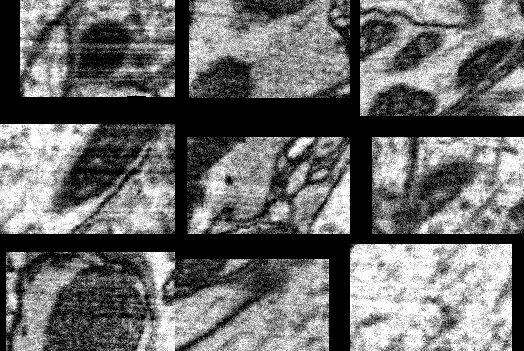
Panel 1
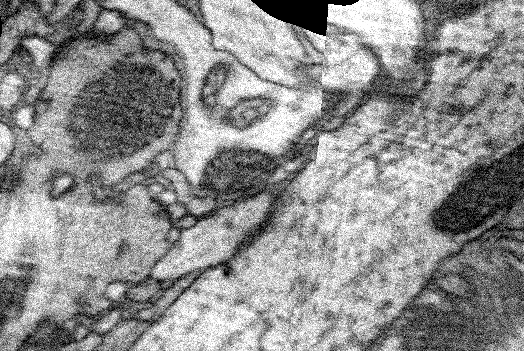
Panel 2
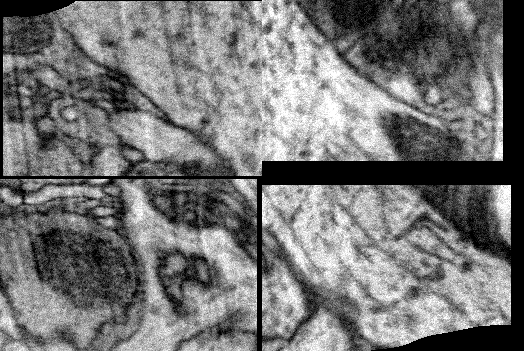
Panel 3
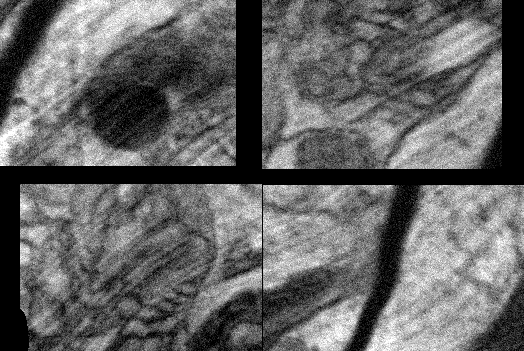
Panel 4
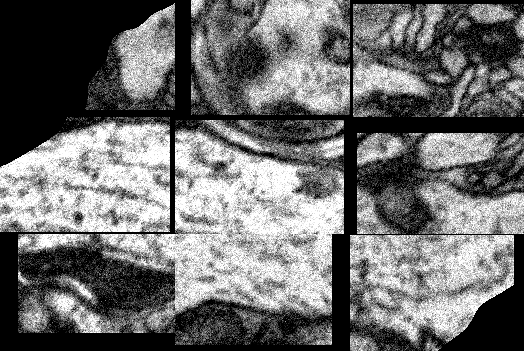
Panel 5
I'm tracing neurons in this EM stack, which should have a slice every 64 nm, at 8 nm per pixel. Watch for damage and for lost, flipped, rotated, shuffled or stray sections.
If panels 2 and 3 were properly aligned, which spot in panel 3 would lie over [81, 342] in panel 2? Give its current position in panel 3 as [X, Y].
[31, 63]

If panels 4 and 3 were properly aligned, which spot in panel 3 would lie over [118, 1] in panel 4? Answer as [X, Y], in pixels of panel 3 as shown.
[357, 118]

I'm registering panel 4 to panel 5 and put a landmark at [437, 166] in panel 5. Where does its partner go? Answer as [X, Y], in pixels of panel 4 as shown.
[472, 55]

